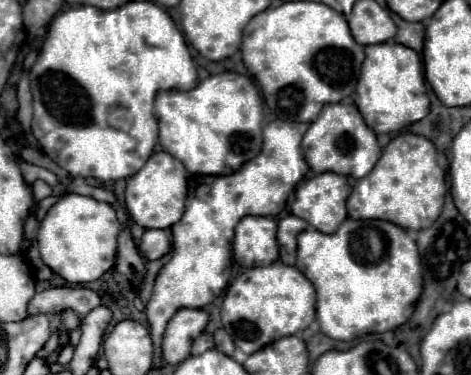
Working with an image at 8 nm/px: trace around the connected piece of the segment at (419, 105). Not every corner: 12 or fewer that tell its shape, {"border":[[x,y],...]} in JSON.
{"border":[[366,47],[356,107],[376,133],[430,111],[420,55]]}

